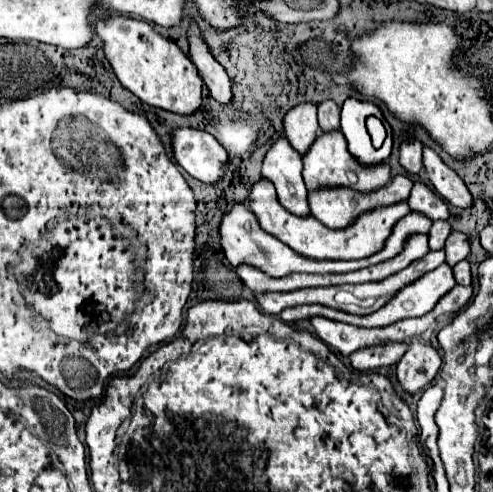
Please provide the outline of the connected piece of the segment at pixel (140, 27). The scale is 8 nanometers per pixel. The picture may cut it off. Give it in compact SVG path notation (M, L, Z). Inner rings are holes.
M109 11L101 19L97 19L93 27L103 41L103 53L111 63L117 79L141 101L181 115L189 115L199 109L203 81L197 75L191 59L175 45L175 41L161 37L153 29L153 25L143 19L129 15L111 15Z

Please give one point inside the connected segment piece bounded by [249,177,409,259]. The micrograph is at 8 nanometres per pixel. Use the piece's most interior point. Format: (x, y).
(366, 236)

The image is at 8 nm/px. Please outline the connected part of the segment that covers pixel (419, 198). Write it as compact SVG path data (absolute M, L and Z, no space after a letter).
M421 181L413 183L411 195L409 195L409 207L411 207L411 211L425 213L433 221L449 217L445 201L435 191L431 191L425 183L421 183Z

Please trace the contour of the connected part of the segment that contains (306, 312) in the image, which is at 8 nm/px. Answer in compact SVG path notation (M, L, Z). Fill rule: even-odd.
M447 263L439 265L437 271L429 271L427 275L415 279L415 283L409 283L407 287L403 287L403 291L399 291L399 295L393 295L379 311L373 311L371 315L351 315L351 313L345 313L345 311L339 311L339 309L333 309L333 307L323 307L319 303L313 303L313 305L299 305L299 307L287 307L287 311L281 311L279 317L287 323L295 323L299 319L309 319L313 315L321 315L321 317L327 317L327 319L333 319L333 321L343 321L343 323L349 323L349 325L359 325L359 327L385 327L385 325L391 325L399 319L407 319L407 317L421 317L425 315L427 311L431 311L435 307L435 303L447 293L451 291L451 287L455 287L455 277L453 277L453 269L447 267Z

